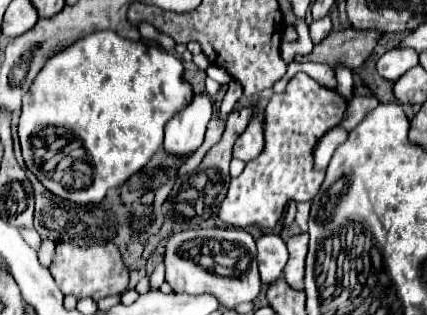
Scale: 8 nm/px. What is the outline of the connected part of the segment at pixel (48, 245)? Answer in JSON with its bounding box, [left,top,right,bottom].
[38,238,54,266]

